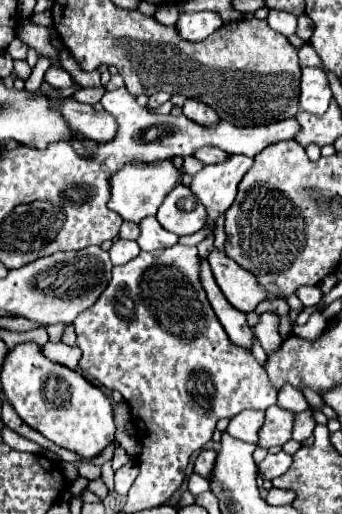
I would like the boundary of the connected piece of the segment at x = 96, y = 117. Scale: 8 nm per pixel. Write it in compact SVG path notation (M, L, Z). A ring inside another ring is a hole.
M67 97L63 103L55 99L49 99L49 101L55 109L61 111L61 115L65 115L71 127L81 131L95 143L111 141L119 129L115 117L109 115L107 111L95 111L91 105L77 103L71 97Z

